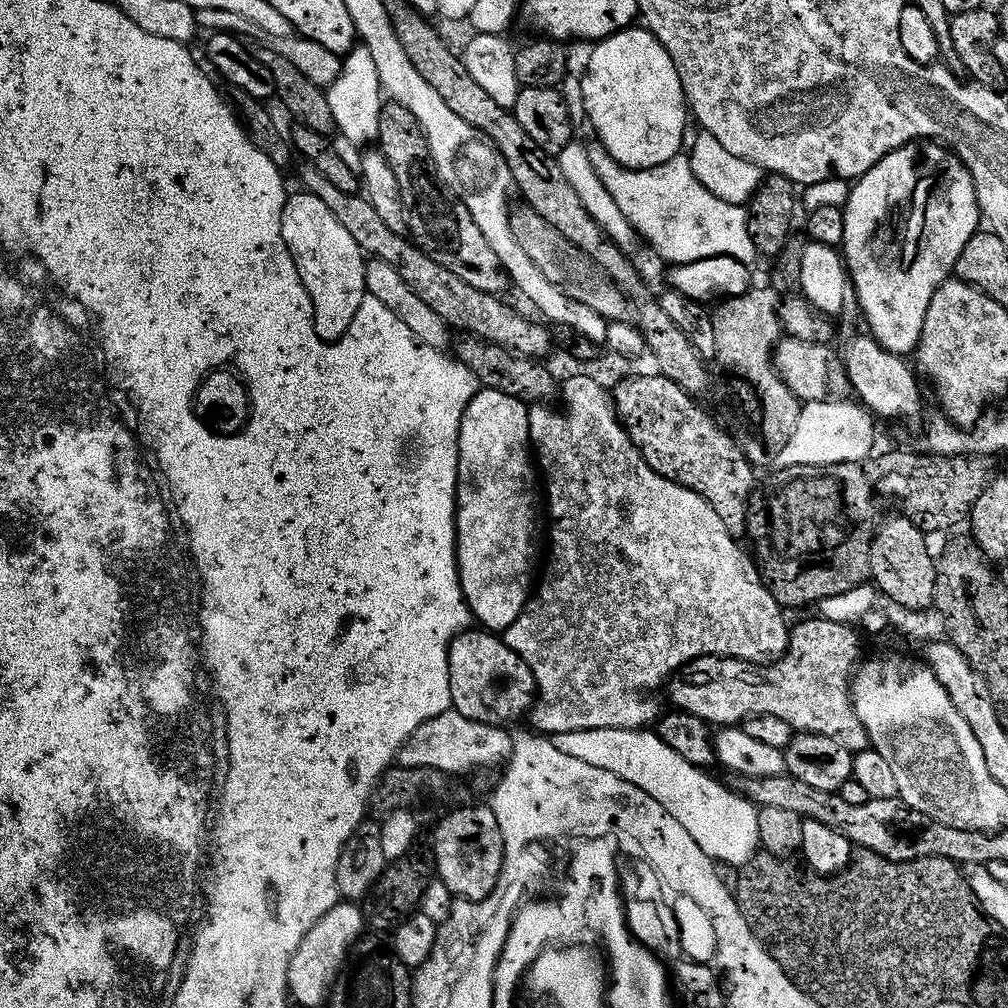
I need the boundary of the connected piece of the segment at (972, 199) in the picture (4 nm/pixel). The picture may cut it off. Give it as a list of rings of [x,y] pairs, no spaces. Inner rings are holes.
[[[913,142],[904,144],[901,148],[895,148],[892,152],[887,152],[880,161],[870,170],[863,172],[860,177],[851,185],[848,192],[848,201],[842,204],[846,213],[846,231],[844,233],[844,243],[842,245],[842,259],[846,265],[846,275],[850,281],[851,291],[856,292],[856,300],[860,303],[860,312],[864,315],[864,320],[868,323],[867,331],[872,339],[881,344],[886,351],[897,354],[908,354],[915,349],[916,343],[922,334],[922,322],[926,318],[926,310],[930,306],[930,298],[934,298],[934,290],[942,281],[949,279],[950,273],[955,269],[958,262],[958,254],[962,254],[962,246],[970,242],[970,238],[978,231],[982,224],[980,207],[976,191],[972,185],[972,175],[966,170],[955,152],[951,152],[943,144],[935,142]]]

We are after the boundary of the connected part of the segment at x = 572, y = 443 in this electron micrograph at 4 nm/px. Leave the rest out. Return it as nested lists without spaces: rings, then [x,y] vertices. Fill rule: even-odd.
[[[572,377],[572,378],[570,378],[570,379],[569,379],[569,380],[566,380],[566,381],[563,381],[563,383],[561,383],[561,384],[560,384],[560,385],[559,385],[559,388],[558,388],[558,396],[559,396],[559,399],[561,399],[561,398],[562,398],[562,399],[564,399],[564,412],[555,412],[555,410],[554,410],[554,409],[552,409],[552,408],[548,408],[548,407],[552,407],[552,406],[545,406],[545,405],[544,405],[544,404],[543,404],[543,403],[540,403],[540,402],[536,402],[536,403],[533,403],[533,404],[532,404],[532,405],[531,405],[531,407],[529,407],[529,409],[528,409],[528,439],[529,439],[529,441],[530,441],[530,448],[531,448],[531,451],[532,451],[532,452],[533,452],[533,453],[534,453],[534,460],[535,460],[535,463],[536,463],[536,464],[537,464],[537,465],[538,465],[538,472],[539,472],[539,475],[540,475],[540,476],[541,476],[541,477],[542,477],[542,480],[543,480],[543,483],[544,483],[544,480],[545,480],[545,482],[546,482],[546,483],[548,483],[548,516],[549,516],[549,518],[550,518],[550,519],[552,519],[552,529],[550,529],[550,530],[549,530],[549,532],[548,532],[548,540],[549,540],[549,544],[548,544],[548,565],[546,565],[546,566],[545,566],[545,568],[544,568],[544,577],[542,577],[542,578],[541,578],[541,580],[540,580],[540,577],[539,577],[539,580],[538,580],[538,583],[537,583],[537,584],[536,584],[536,585],[535,585],[535,588],[534,588],[534,591],[533,591],[533,592],[532,592],[532,593],[531,593],[531,595],[529,595],[529,597],[528,597],[528,601],[527,601],[527,602],[526,602],[526,603],[524,603],[524,608],[523,608],[523,610],[521,610],[521,611],[520,611],[520,613],[519,613],[519,614],[518,614],[518,618],[514,618],[514,622],[510,622],[510,626],[509,626],[509,627],[508,627],[508,628],[506,628],[506,629],[503,629],[503,632],[502,632],[502,639],[503,639],[503,642],[504,642],[504,644],[505,644],[505,645],[506,645],[506,646],[507,646],[507,648],[509,648],[509,649],[510,649],[510,650],[514,650],[514,654],[518,654],[518,655],[519,655],[519,656],[520,656],[520,657],[521,657],[521,658],[522,658],[522,662],[526,662],[526,666],[530,666],[530,670],[531,670],[531,671],[532,671],[532,673],[533,673],[533,674],[534,674],[534,682],[535,682],[535,683],[536,683],[536,695],[535,695],[535,697],[534,697],[534,703],[533,703],[533,705],[532,705],[532,707],[531,707],[531,709],[530,709],[530,717],[531,717],[531,716],[532,716],[532,724],[533,724],[533,725],[532,725],[532,724],[531,724],[531,727],[532,727],[532,728],[533,728],[533,729],[535,729],[535,731],[536,731],[536,732],[537,732],[537,733],[540,733],[540,734],[551,734],[551,735],[556,735],[556,734],[562,734],[562,733],[563,733],[563,732],[564,732],[564,731],[582,731],[582,730],[594,730],[594,729],[595,729],[595,728],[621,728],[621,729],[622,729],[622,730],[630,730],[630,729],[632,729],[632,728],[633,728],[633,729],[647,729],[647,728],[648,728],[648,727],[649,727],[649,726],[652,726],[652,725],[655,725],[655,723],[656,723],[656,721],[657,721],[657,719],[658,719],[658,717],[659,717],[659,716],[660,716],[660,715],[661,715],[661,712],[662,712],[662,707],[661,707],[661,708],[660,708],[660,704],[659,704],[659,702],[658,702],[658,701],[656,701],[656,700],[655,700],[655,698],[654,698],[654,697],[652,697],[652,696],[648,696],[648,692],[652,692],[652,691],[654,691],[654,690],[655,690],[655,688],[656,688],[656,687],[658,687],[658,686],[659,686],[659,684],[660,684],[660,683],[661,683],[661,684],[660,684],[660,687],[661,687],[661,685],[663,685],[663,684],[664,684],[664,683],[665,683],[665,681],[667,681],[667,680],[668,680],[668,679],[669,679],[669,677],[671,677],[671,676],[672,676],[672,675],[673,675],[673,674],[675,674],[675,673],[677,673],[677,672],[679,672],[679,671],[680,671],[680,669],[681,669],[681,668],[683,668],[683,667],[684,667],[684,665],[685,665],[685,664],[688,664],[688,663],[689,663],[689,662],[691,662],[691,660],[696,660],[696,659],[697,659],[697,658],[699,658],[699,656],[729,656],[729,657],[730,657],[730,658],[738,658],[738,659],[739,659],[739,660],[748,660],[748,661],[750,661],[750,663],[752,663],[752,664],[767,664],[767,663],[769,663],[769,662],[771,662],[771,661],[774,661],[774,660],[776,660],[776,659],[778,659],[778,658],[779,658],[779,656],[783,656],[783,654],[784,654],[784,651],[786,651],[786,650],[787,650],[787,648],[788,648],[788,634],[789,634],[789,631],[790,631],[790,628],[789,628],[789,625],[788,625],[788,624],[787,624],[787,623],[786,623],[786,624],[785,624],[785,625],[784,625],[784,616],[785,616],[785,613],[784,613],[784,612],[783,612],[783,611],[782,611],[782,609],[781,609],[781,606],[780,606],[780,604],[779,604],[779,602],[778,602],[778,601],[777,601],[777,600],[775,600],[775,598],[774,598],[774,597],[773,597],[773,596],[772,596],[772,589],[771,589],[771,587],[769,587],[769,585],[768,585],[768,584],[767,584],[767,583],[765,583],[765,581],[764,581],[764,580],[763,580],[763,579],[762,579],[762,577],[761,577],[761,575],[760,575],[760,570],[759,570],[759,567],[758,567],[758,565],[757,565],[757,563],[756,563],[756,561],[755,561],[755,559],[753,559],[753,557],[752,557],[752,556],[751,556],[751,555],[749,555],[749,553],[748,553],[748,552],[747,552],[747,551],[745,551],[745,549],[744,549],[744,552],[745,552],[745,553],[744,553],[744,552],[743,552],[743,550],[742,550],[742,549],[740,549],[740,545],[742,545],[742,544],[741,544],[741,541],[740,541],[740,540],[739,540],[739,539],[736,539],[736,538],[734,538],[734,537],[732,537],[732,536],[731,536],[731,534],[730,534],[730,532],[729,532],[729,530],[727,530],[727,528],[726,528],[726,526],[724,526],[724,525],[723,525],[723,524],[722,524],[722,521],[721,521],[721,519],[719,519],[719,518],[718,518],[718,515],[716,515],[716,514],[714,514],[714,509],[713,509],[713,507],[711,507],[711,506],[710,506],[710,503],[708,503],[708,502],[706,502],[706,501],[705,501],[705,500],[704,500],[704,499],[703,499],[703,497],[701,497],[701,496],[700,496],[700,495],[699,495],[699,494],[698,494],[698,493],[696,493],[696,492],[695,492],[695,491],[694,491],[694,490],[692,490],[692,489],[690,489],[690,488],[687,488],[687,487],[686,487],[686,486],[684,486],[684,485],[680,485],[680,484],[676,484],[676,483],[675,483],[675,482],[674,482],[674,481],[670,481],[670,480],[667,480],[667,479],[666,479],[666,477],[663,477],[663,476],[662,476],[662,474],[658,474],[658,473],[655,473],[655,472],[654,472],[654,470],[652,470],[652,469],[651,469],[651,468],[650,468],[650,466],[648,466],[648,465],[647,465],[647,464],[646,464],[646,462],[645,462],[645,461],[644,461],[644,460],[643,460],[643,455],[642,455],[642,453],[640,453],[640,452],[639,452],[639,450],[638,450],[638,449],[637,449],[637,448],[636,448],[636,446],[635,446],[635,444],[634,444],[634,442],[632,442],[632,441],[631,441],[631,439],[630,439],[630,437],[629,437],[629,436],[628,436],[628,434],[627,434],[627,430],[626,430],[626,429],[625,429],[625,428],[624,428],[624,426],[623,426],[623,425],[622,425],[622,424],[621,424],[621,422],[620,422],[620,419],[619,419],[619,417],[618,417],[618,416],[617,416],[617,412],[616,412],[616,407],[615,407],[615,405],[614,405],[614,404],[613,404],[613,400],[612,400],[612,397],[611,397],[611,395],[610,395],[610,392],[609,392],[609,389],[606,389],[606,388],[603,388],[603,387],[602,387],[602,386],[600,386],[600,385],[599,385],[599,384],[597,384],[597,383],[595,383],[595,382],[594,382],[594,381],[593,381],[593,379],[591,379],[591,378],[586,378],[586,377]]]

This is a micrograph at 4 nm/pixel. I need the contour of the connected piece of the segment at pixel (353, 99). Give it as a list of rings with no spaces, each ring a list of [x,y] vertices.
[[[361,44],[353,45],[351,51],[343,57],[340,76],[332,84],[327,85],[325,92],[337,129],[342,132],[341,137],[347,143],[364,146],[376,140],[378,118],[384,98],[374,58],[370,57],[368,47]]]

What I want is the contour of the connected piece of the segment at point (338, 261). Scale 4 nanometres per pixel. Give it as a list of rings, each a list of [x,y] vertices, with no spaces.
[[[309,190],[287,197],[280,215],[282,238],[294,258],[294,266],[302,278],[302,286],[310,294],[314,330],[321,342],[342,338],[358,314],[366,295],[364,287],[365,252],[359,248],[349,231],[342,226],[322,199]]]

